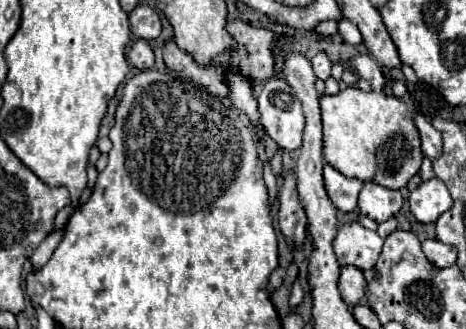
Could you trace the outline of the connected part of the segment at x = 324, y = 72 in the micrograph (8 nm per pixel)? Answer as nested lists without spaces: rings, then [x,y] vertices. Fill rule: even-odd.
[[[319,52],[319,54],[311,60],[311,64],[313,64],[313,72],[315,72],[317,78],[327,80],[327,78],[331,76],[331,60],[329,60],[329,56],[327,56],[325,52]]]

